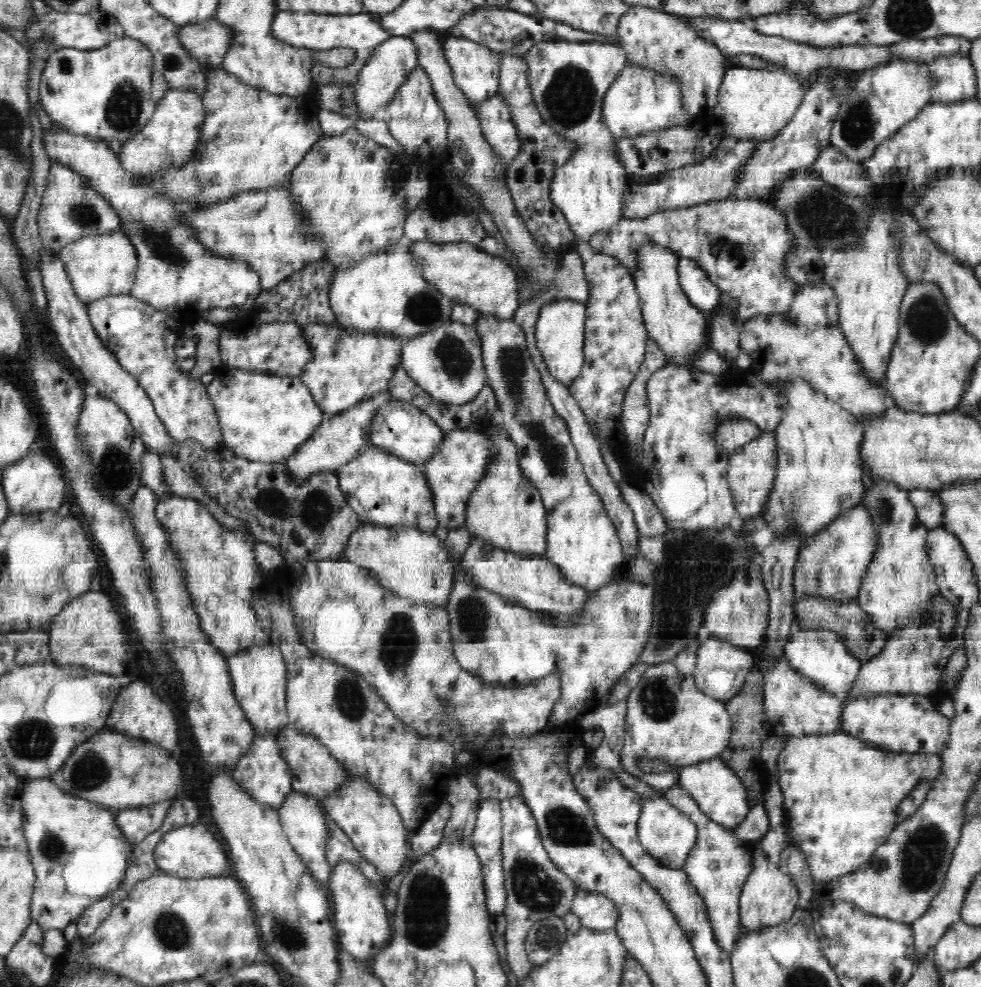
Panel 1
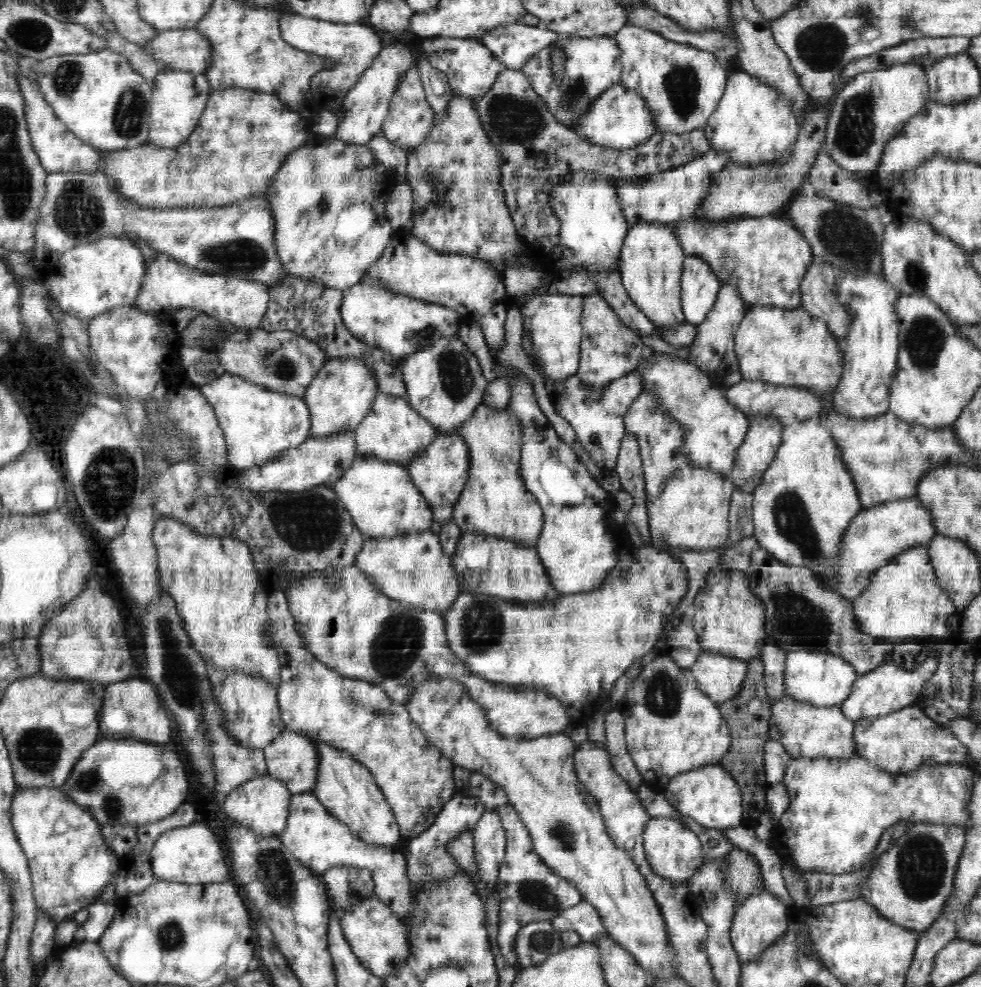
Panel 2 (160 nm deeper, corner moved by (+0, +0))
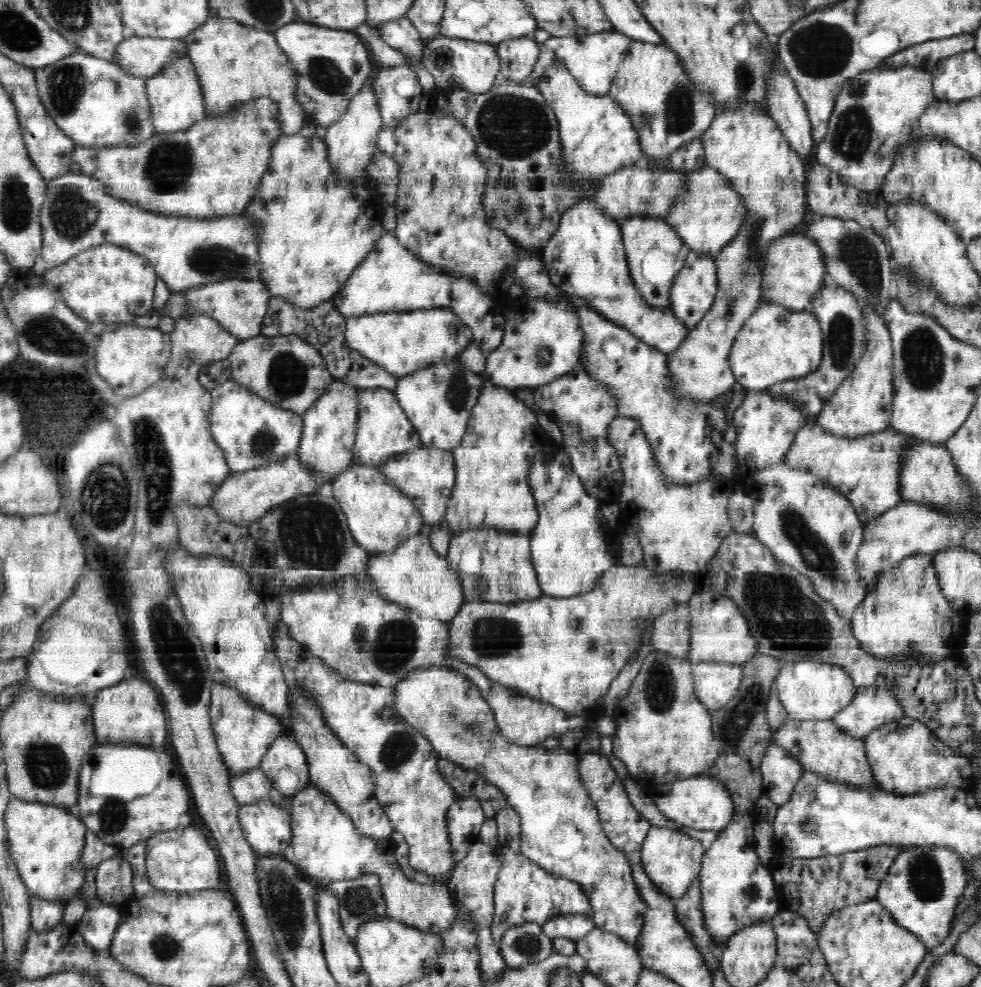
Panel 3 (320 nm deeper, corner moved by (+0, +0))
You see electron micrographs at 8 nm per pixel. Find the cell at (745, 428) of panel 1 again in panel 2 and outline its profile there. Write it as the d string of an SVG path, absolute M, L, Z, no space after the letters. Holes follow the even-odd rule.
M650 351L635 372L639 372L642 377L642 392L648 392L650 389L658 393L662 407L670 411L670 415L676 417L680 425L688 429L684 438L686 444L682 449L691 459L691 464L722 472L730 479L737 450L742 446L751 424L749 415L728 402L719 383L712 382L707 375L682 358L660 353L652 356Z

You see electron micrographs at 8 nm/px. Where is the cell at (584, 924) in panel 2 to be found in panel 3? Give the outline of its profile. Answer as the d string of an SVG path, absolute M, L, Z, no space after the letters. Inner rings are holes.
M590 914L560 915L541 924L548 938L579 939L586 936L595 926Z

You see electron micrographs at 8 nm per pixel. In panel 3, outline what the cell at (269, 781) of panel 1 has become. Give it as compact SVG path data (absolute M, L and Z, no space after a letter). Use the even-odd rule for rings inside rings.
M256 800L252 804L242 804L238 812L238 822L246 841L257 856L283 856L291 844L291 813L285 809L285 804L279 805L272 800Z

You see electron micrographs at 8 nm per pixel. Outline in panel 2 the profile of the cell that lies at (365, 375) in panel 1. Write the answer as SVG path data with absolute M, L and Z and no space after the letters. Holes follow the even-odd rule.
M327 358L325 364L317 370L312 382L308 384L303 397L311 413L309 437L320 437L340 429L355 429L371 410L372 403L379 394L376 371L373 366L365 364L363 358Z

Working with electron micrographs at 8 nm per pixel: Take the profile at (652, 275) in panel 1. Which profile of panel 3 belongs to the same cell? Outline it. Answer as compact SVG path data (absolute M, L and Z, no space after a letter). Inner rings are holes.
M633 216L619 222L630 276L638 293L648 305L669 310L670 290L676 275L684 267L690 249L678 237L676 230L663 220Z

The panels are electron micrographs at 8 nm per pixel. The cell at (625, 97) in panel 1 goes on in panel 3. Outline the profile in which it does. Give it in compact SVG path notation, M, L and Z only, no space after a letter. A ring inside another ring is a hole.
M556 60L536 86L544 95L546 104L554 111L559 122L559 137L563 152L563 176L569 180L591 178L601 180L622 167L644 160L639 136L627 112L607 94L591 95L578 84L566 70L563 62Z

